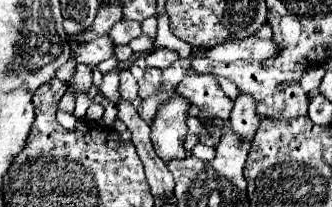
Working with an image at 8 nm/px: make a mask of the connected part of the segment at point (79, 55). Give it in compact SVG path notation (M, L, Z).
M108 35L96 37L94 41L76 47L76 49L72 51L72 55L74 55L74 59L76 59L78 63L96 67L100 61L104 61L104 59L108 59L108 57L114 57L114 41L112 41Z

